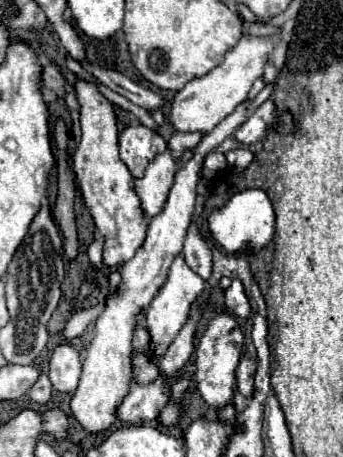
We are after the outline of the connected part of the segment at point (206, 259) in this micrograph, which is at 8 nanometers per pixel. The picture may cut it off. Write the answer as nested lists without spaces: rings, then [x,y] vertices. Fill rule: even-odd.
[[[191,221],[187,237],[185,237],[185,247],[183,247],[183,255],[187,265],[205,281],[211,277],[213,271],[213,253],[207,245],[207,241],[203,239],[203,235],[197,229],[197,223]]]

